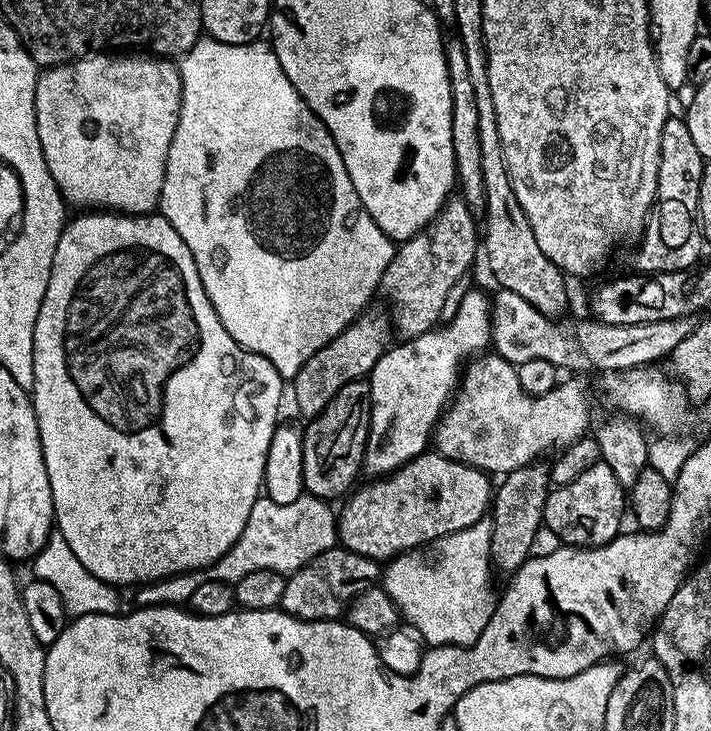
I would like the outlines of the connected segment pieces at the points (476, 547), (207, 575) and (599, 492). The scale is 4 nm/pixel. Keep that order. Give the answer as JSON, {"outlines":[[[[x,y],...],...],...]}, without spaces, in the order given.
{"outlines":[[[[482,519],[466,530],[458,530],[435,541],[431,545],[432,553],[429,556],[427,551],[413,550],[387,561],[382,572],[382,586],[398,606],[401,617],[414,625],[418,634],[422,634],[425,645],[456,644],[459,648],[467,648],[479,638],[482,630],[486,630],[486,622],[490,622],[497,601],[497,597],[492,596],[488,589],[492,584],[492,576],[494,577],[491,541],[492,525],[487,519]]],[[[307,494],[294,498],[294,502],[274,502],[261,498],[254,502],[254,510],[250,510],[250,518],[246,518],[246,530],[238,534],[238,542],[218,558],[208,568],[199,568],[193,572],[183,572],[177,576],[167,576],[155,580],[152,584],[142,584],[135,589],[136,604],[142,608],[153,608],[170,604],[173,606],[187,605],[190,594],[202,582],[225,580],[230,585],[246,578],[246,574],[254,574],[254,570],[274,570],[291,574],[306,566],[318,554],[337,547],[338,516],[333,505],[318,496]]],[[[603,462],[590,466],[583,474],[578,474],[574,482],[562,484],[551,489],[546,498],[543,527],[552,531],[557,536],[559,543],[573,548],[600,548],[603,544],[608,544],[616,536],[621,535],[622,527],[620,523],[626,520],[626,489],[614,478],[610,471],[610,466]]]]}

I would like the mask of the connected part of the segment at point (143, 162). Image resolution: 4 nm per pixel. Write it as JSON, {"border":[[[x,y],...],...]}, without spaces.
{"border":[[[93,54],[83,60],[44,68],[36,77],[34,114],[50,178],[54,178],[65,205],[73,204],[76,210],[107,210],[130,216],[155,213],[162,194],[170,142],[178,126],[180,102],[180,69],[168,58]]]}

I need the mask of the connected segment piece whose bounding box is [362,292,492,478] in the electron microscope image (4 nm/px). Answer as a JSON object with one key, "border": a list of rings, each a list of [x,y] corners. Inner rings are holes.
{"border":[[[466,293],[456,313],[450,316],[448,324],[446,320],[426,334],[400,344],[393,343],[382,358],[378,358],[368,380],[372,413],[364,447],[362,468],[365,473],[372,472],[368,474],[379,478],[429,451],[433,432],[457,391],[465,365],[492,344],[489,293]]]}

